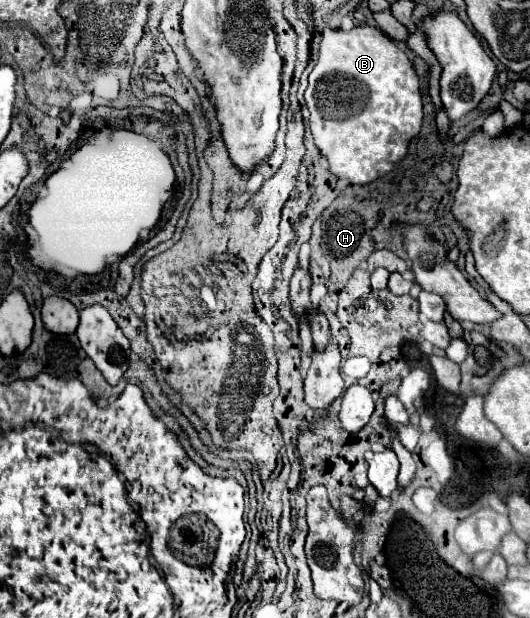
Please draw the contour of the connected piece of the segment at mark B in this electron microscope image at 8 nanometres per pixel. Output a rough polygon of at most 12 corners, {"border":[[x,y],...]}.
{"border":[[322,31],[304,97],[352,185],[422,125],[420,77],[382,31]]}

